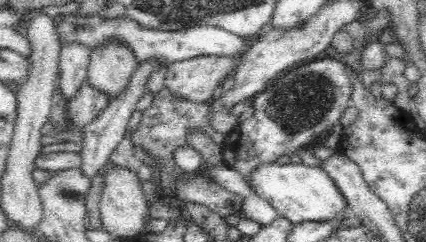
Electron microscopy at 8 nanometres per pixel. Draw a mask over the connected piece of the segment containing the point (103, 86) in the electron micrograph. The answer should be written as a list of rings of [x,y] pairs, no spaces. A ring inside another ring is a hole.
[[[107,41],[103,45],[97,45],[91,50],[91,56],[88,64],[86,80],[98,91],[105,93],[110,101],[115,99],[117,95],[121,95],[121,91],[129,85],[133,73],[137,71],[138,62],[133,51],[125,43],[116,43],[116,41]]]

